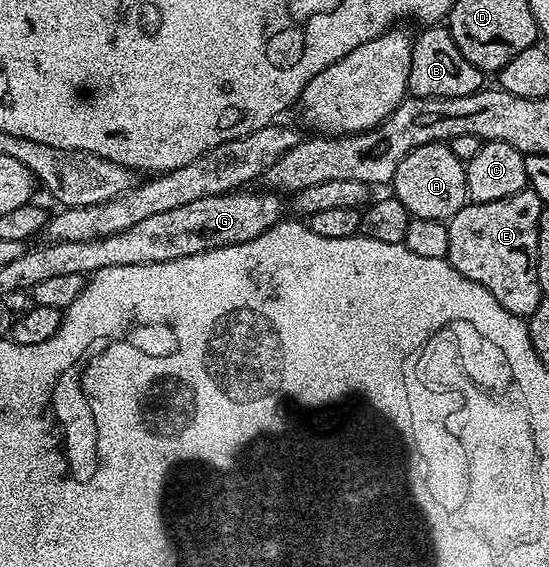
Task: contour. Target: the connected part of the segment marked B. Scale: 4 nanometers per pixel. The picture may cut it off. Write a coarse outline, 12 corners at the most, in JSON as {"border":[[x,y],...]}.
{"border":[[431,24],[411,44],[412,98],[484,89],[450,29]]}

